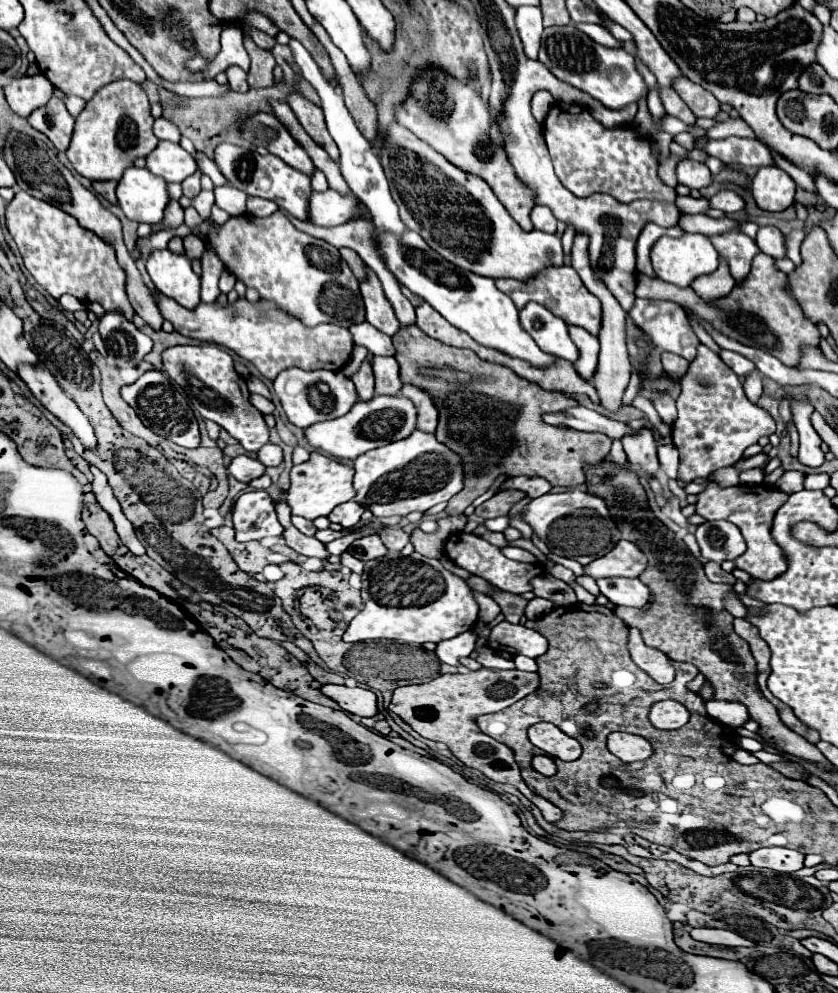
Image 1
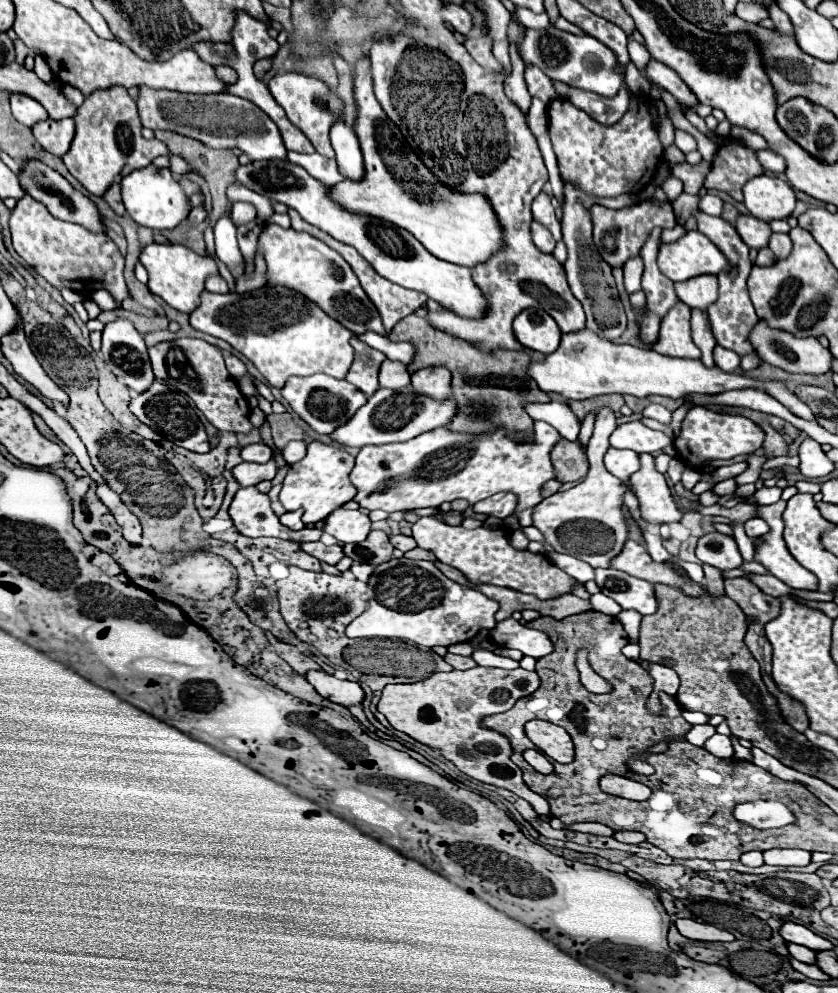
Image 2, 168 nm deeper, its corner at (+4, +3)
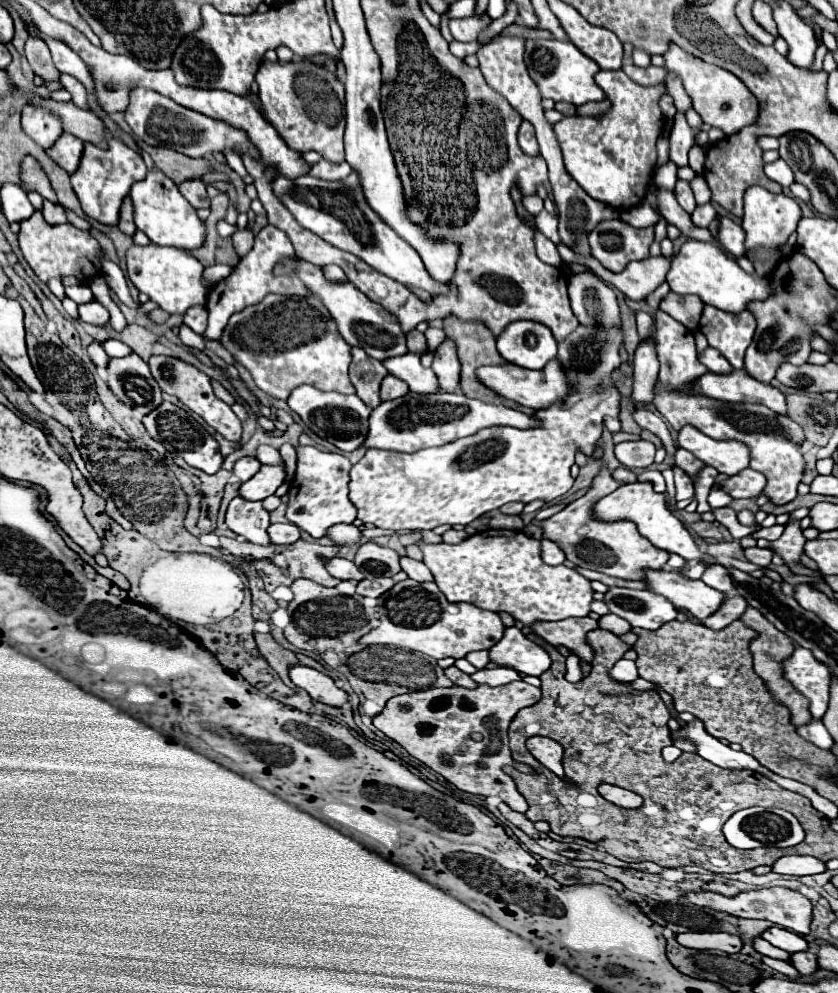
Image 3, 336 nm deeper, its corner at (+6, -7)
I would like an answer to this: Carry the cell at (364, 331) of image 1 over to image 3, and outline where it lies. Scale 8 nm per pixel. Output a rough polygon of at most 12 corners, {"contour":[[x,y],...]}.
{"contour":[[417,354],[385,358],[389,374],[415,394],[439,390]]}

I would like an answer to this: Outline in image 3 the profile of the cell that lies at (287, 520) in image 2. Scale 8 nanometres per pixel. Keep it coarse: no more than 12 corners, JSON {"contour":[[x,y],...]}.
{"contour":[[271,524],[273,544],[293,544],[301,538],[295,524]]}

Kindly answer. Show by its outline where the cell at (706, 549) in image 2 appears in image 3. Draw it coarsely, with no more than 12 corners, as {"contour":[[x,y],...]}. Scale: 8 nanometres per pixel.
{"contour":[[721,564],[705,568],[701,580],[719,592],[733,594],[733,578]]}

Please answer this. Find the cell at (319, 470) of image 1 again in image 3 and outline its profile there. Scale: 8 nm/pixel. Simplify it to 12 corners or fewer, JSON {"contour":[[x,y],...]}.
{"contour":[[297,448],[287,520],[313,538],[353,522],[351,462]]}

